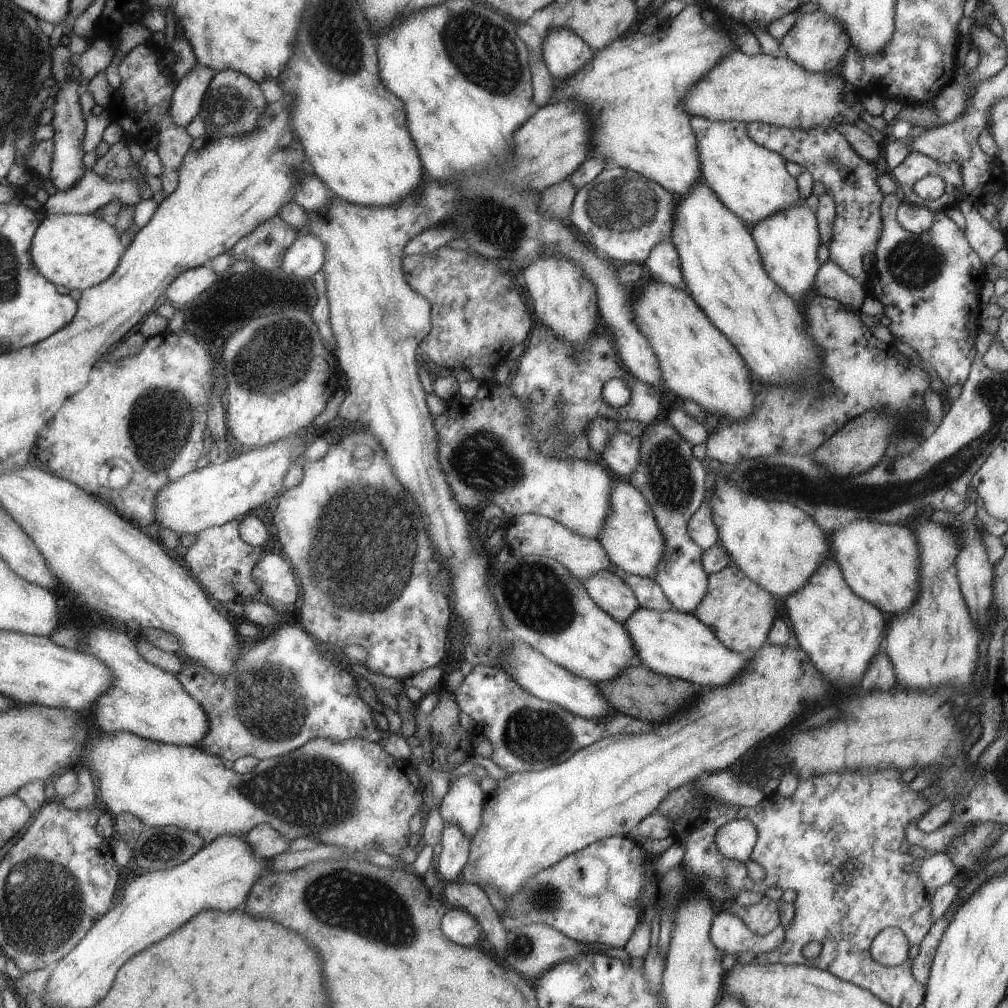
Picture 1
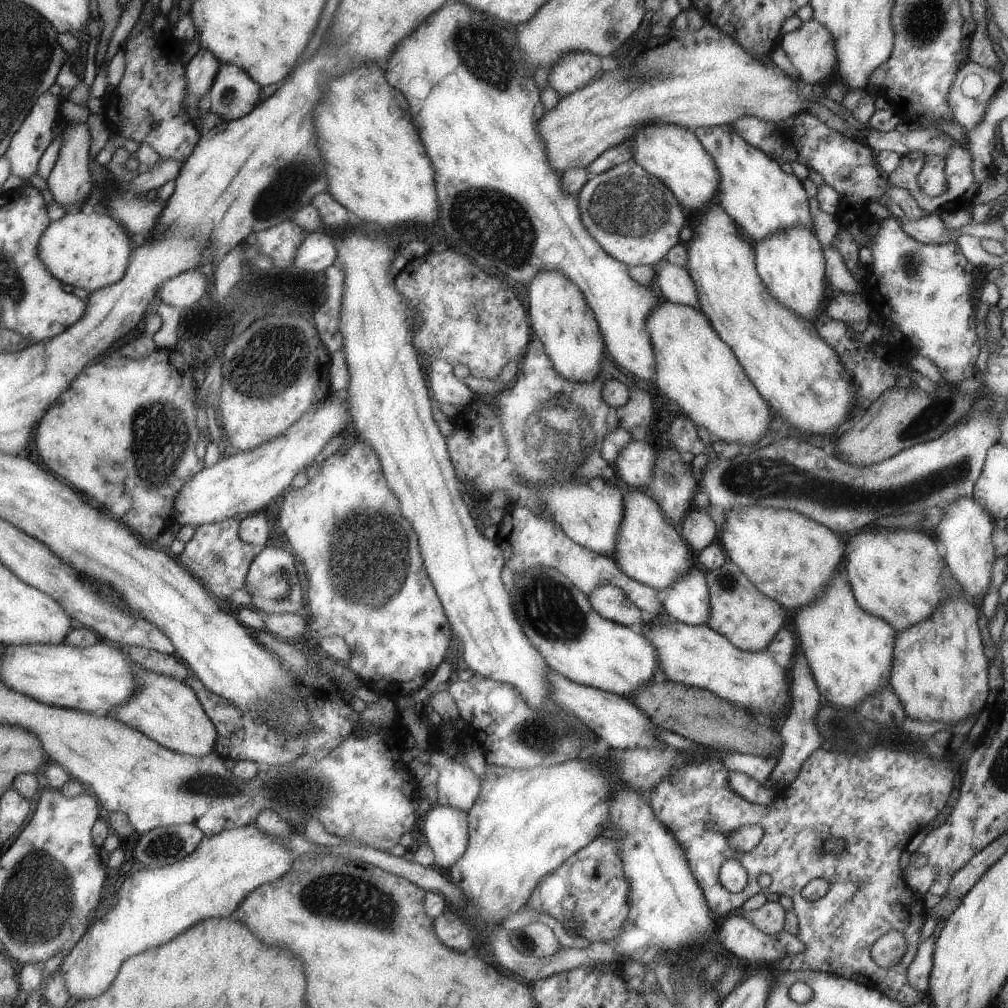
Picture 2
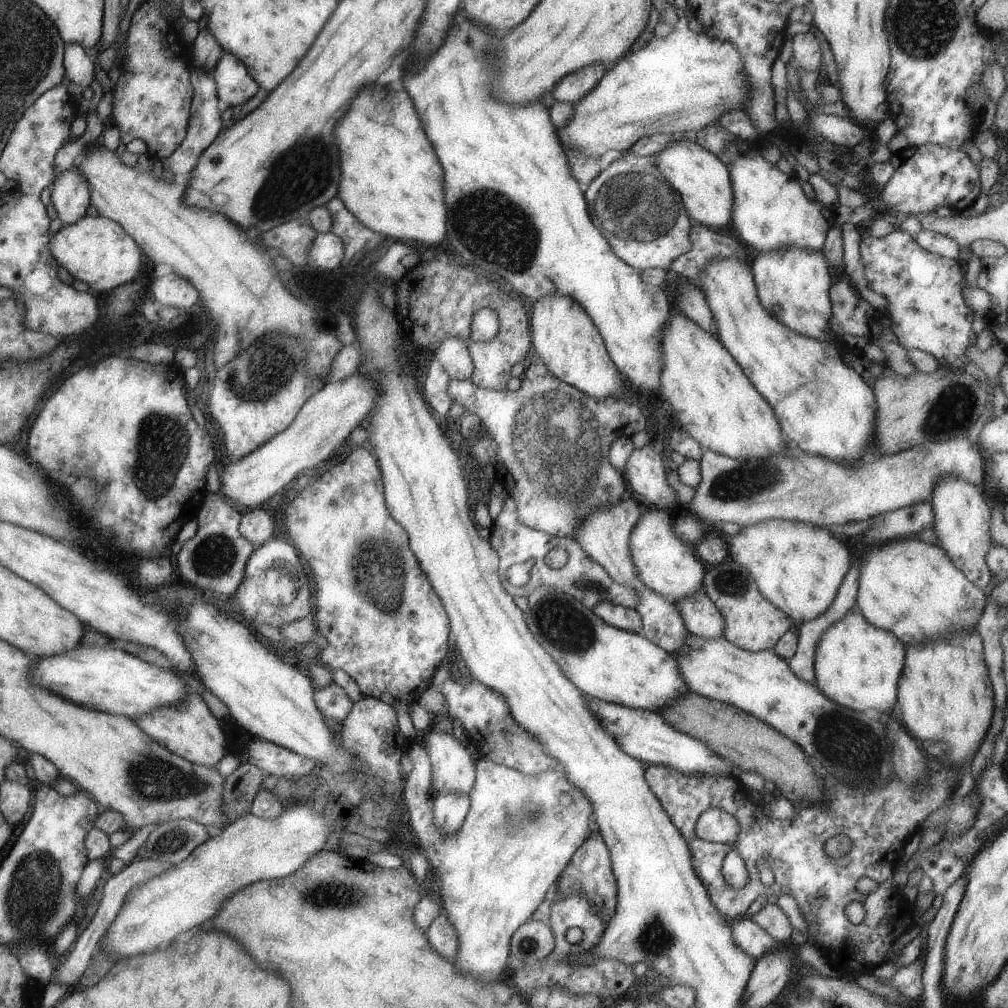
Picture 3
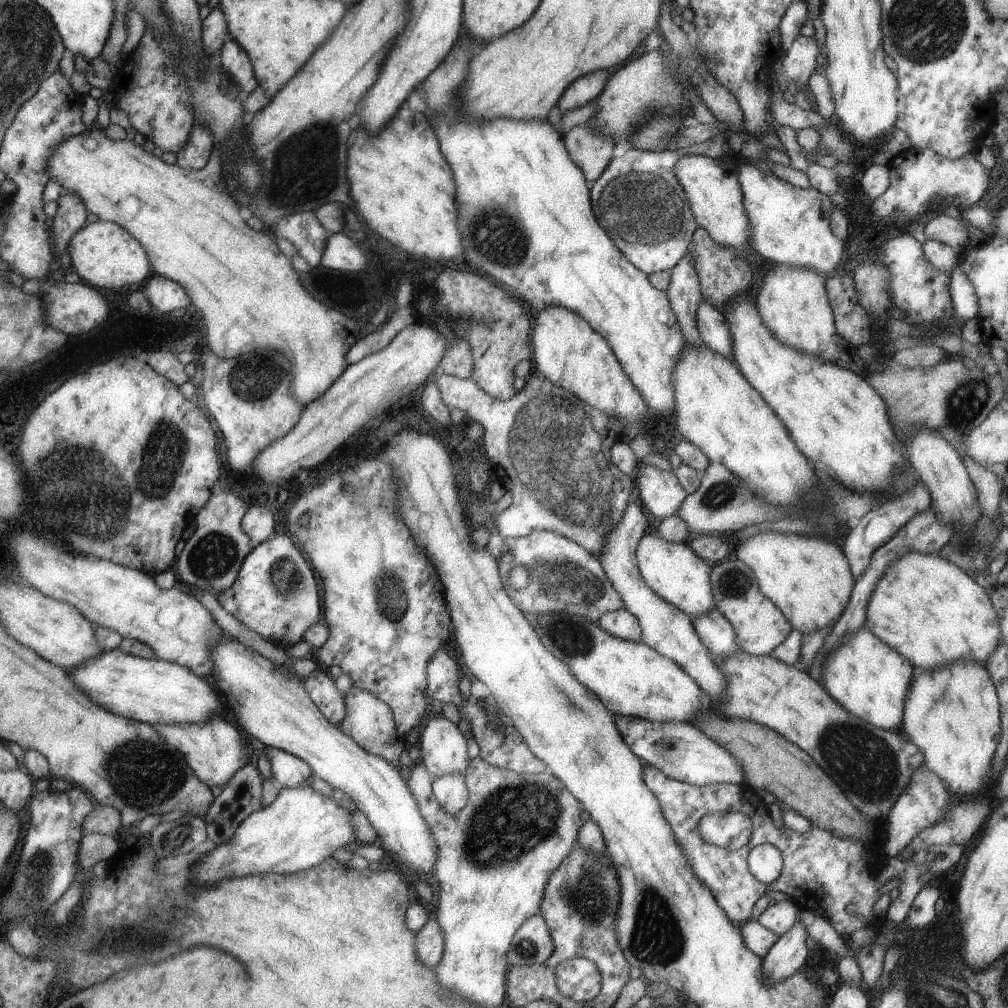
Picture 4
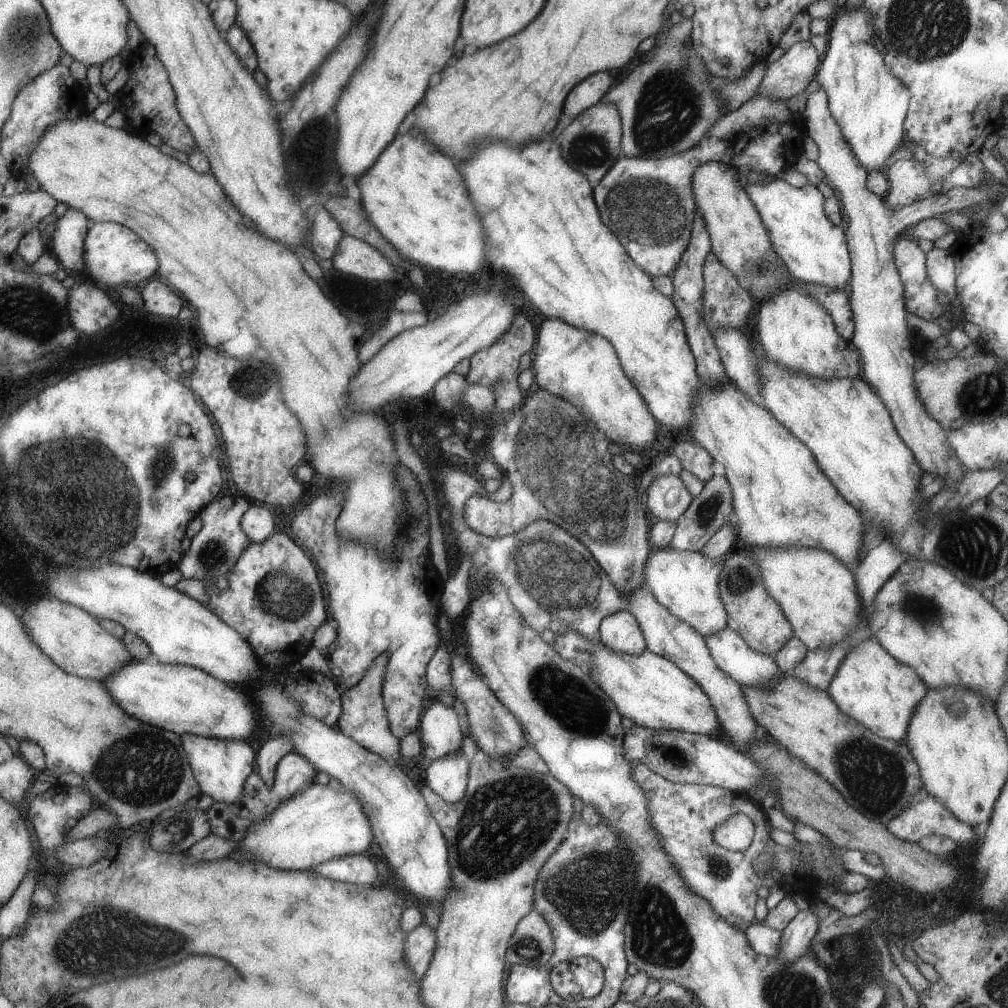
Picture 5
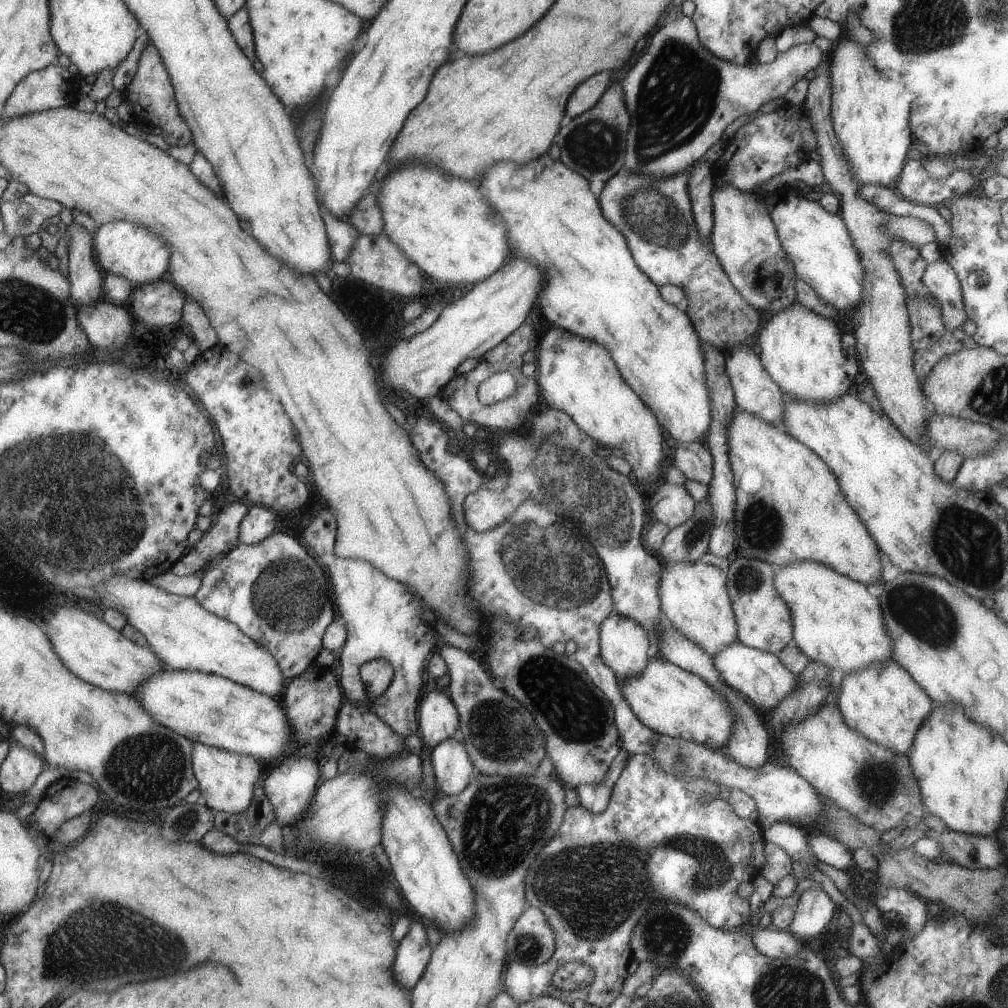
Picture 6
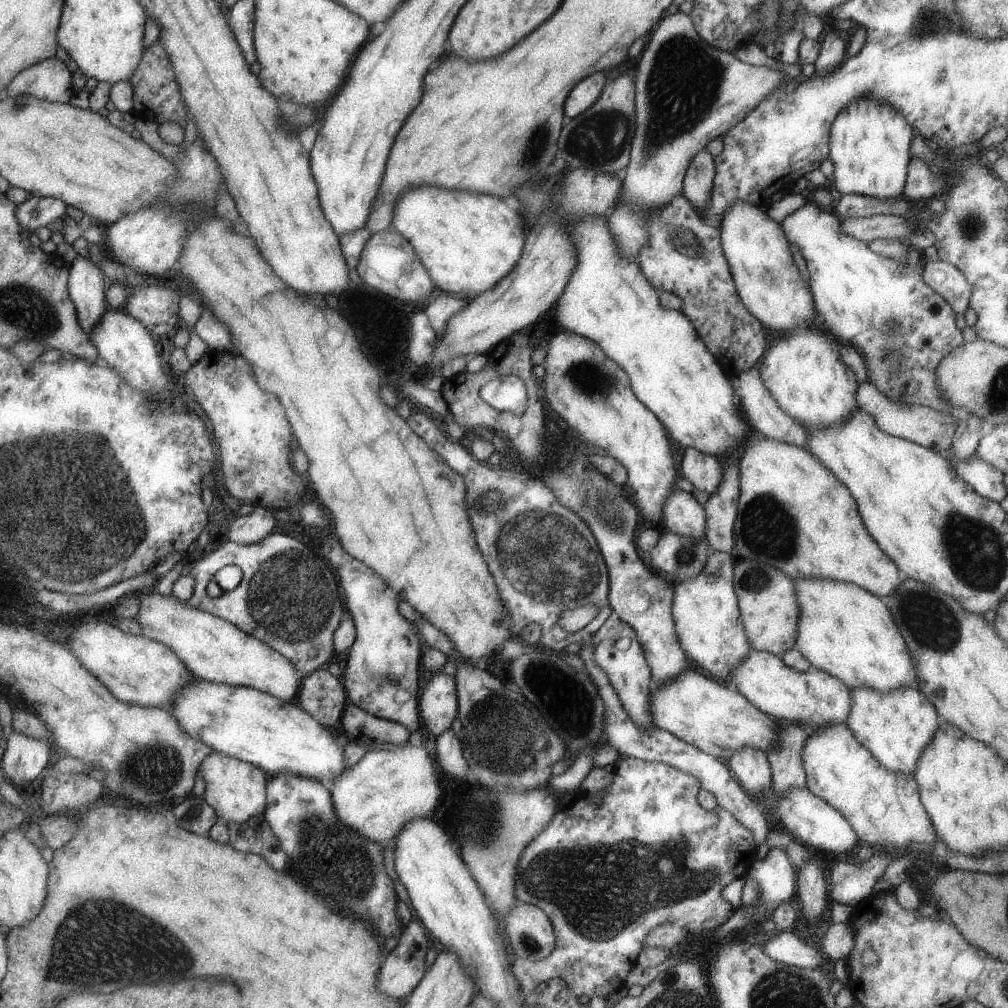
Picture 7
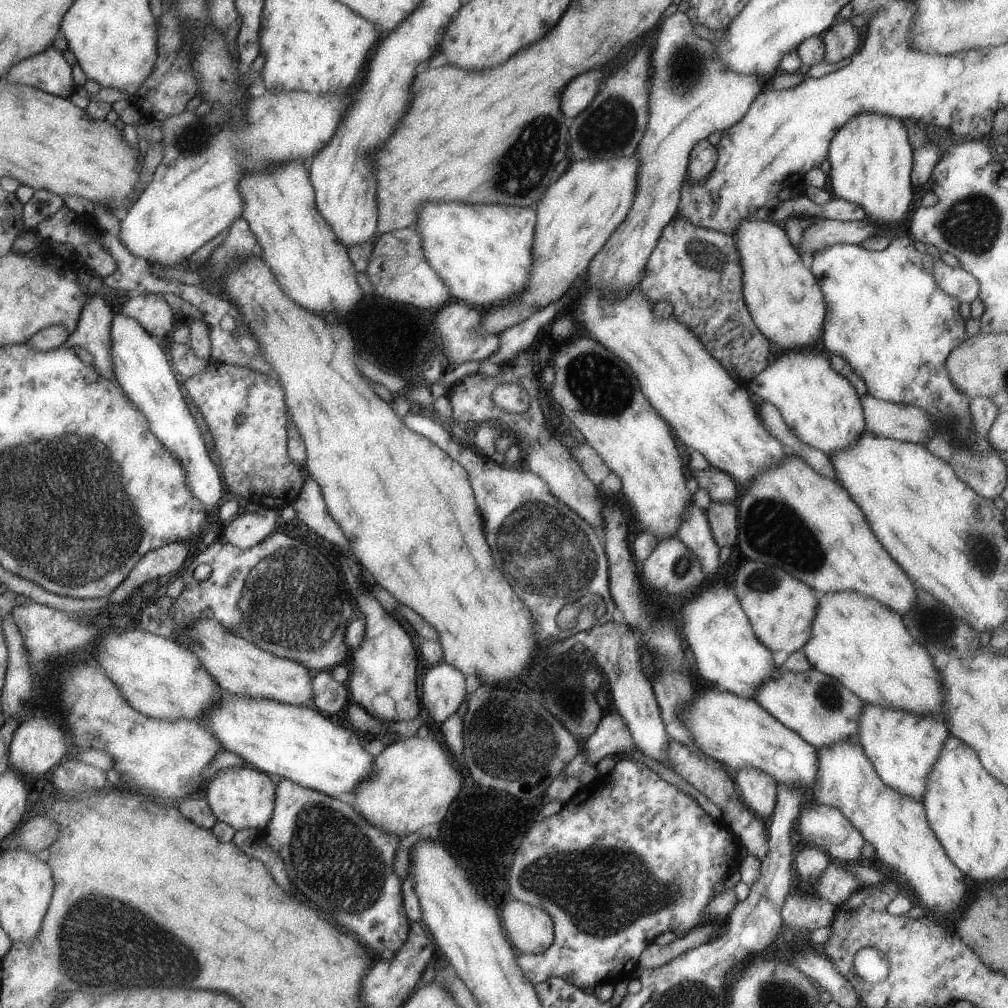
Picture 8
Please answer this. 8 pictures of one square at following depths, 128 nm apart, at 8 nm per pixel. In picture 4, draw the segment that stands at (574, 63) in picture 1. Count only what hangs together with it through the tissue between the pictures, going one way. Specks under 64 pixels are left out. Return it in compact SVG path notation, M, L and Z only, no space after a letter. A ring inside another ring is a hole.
M593 72L589 76L583 76L583 78L575 80L567 88L563 98L559 100L559 110L564 112L585 105L587 100L591 100L593 96L597 96L601 92L607 78L609 78L607 72Z

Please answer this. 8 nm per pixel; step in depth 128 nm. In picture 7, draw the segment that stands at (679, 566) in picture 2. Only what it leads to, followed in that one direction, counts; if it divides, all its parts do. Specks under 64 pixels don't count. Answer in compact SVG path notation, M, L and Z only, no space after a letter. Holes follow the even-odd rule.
M709 552L701 572L680 580L674 586L671 600L671 618L679 646L697 664L701 673L725 684L729 680L729 672L745 660L750 650L733 592L733 560L729 556L724 552Z

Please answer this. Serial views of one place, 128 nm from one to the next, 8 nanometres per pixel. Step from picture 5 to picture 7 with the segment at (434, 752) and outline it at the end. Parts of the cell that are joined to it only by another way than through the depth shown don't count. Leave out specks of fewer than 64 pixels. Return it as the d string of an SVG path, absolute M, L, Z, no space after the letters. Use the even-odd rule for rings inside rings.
M442 672L432 674L419 696L419 718L423 726L440 735L449 729L457 716L457 692L454 677Z

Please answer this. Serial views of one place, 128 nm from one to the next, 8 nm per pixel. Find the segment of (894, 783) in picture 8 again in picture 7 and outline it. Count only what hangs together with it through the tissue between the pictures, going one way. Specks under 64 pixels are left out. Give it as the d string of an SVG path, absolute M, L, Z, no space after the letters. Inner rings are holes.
M915 687L897 688L893 692L879 692L873 688L853 688L849 692L849 714L845 724L853 734L853 738L871 752L873 758L889 772L899 772L905 776L912 776L917 764L917 756L921 756L933 732L939 726L938 714L935 707Z

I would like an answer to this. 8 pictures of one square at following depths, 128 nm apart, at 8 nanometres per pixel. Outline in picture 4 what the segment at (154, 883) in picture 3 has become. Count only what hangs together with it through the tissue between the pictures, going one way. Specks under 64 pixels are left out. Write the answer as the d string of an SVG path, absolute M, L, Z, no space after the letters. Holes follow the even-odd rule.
M309 784L281 787L272 804L249 814L236 828L233 837L215 845L206 856L193 865L197 884L215 885L226 877L243 877L254 873L287 875L320 864L335 850L356 840L349 812L332 800L323 798Z

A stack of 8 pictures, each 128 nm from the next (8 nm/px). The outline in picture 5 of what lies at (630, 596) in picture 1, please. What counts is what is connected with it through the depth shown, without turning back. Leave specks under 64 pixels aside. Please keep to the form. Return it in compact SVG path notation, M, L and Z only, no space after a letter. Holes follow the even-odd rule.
M625 608L601 619L598 638L611 652L641 654L646 649L645 639L637 620Z

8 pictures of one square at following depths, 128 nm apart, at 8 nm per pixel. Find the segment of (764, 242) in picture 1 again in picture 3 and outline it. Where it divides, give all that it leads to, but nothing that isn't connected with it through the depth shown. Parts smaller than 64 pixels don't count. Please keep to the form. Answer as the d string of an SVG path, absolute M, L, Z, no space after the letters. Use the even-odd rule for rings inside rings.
M783 248L759 252L750 264L751 274L757 290L759 304L793 332L815 340L834 342L838 339L829 328L831 303L828 292L833 276L829 274L829 263L822 252L807 248Z

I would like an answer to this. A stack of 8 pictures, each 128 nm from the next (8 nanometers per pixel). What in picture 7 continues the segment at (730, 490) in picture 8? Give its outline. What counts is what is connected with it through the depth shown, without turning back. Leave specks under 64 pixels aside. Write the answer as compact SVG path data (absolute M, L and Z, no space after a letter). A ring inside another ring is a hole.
M695 448L684 449L680 463L681 473L695 489L712 495L723 478L723 468L719 464L719 458L703 454Z

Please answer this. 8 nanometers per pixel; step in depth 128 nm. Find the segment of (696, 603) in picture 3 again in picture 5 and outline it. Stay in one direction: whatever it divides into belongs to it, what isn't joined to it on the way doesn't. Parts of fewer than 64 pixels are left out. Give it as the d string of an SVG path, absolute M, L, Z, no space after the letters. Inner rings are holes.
M731 628L703 636L705 646L713 662L739 686L767 686L771 678L782 672L772 656L763 656L751 650L745 641Z

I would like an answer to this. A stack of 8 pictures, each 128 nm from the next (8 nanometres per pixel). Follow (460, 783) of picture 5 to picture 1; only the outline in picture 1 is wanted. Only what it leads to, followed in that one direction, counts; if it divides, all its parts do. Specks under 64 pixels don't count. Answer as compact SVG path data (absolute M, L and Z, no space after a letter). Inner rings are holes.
M443 823L439 840L435 866L437 877L443 882L458 882L461 870L469 858L470 839L461 834L457 824Z

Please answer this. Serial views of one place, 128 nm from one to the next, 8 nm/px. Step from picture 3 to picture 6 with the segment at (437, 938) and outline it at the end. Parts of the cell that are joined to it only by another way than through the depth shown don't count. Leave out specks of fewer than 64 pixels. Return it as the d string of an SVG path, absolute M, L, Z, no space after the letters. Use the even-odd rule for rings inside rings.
M413 920L407 934L396 944L395 960L391 966L395 982L407 991L411 990L423 974L431 951L425 928L419 920Z

